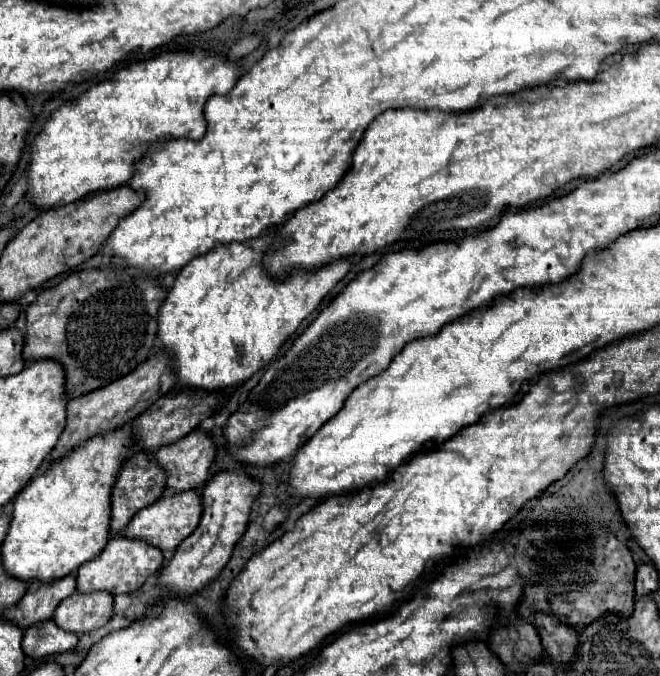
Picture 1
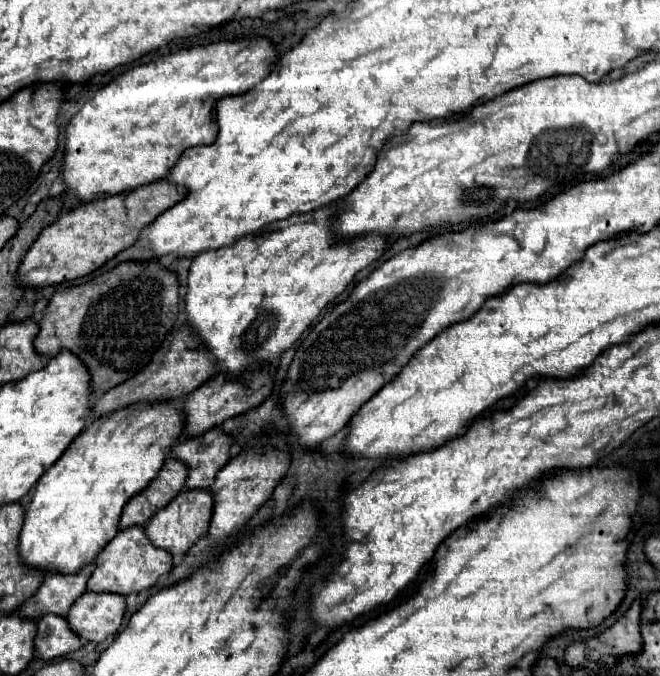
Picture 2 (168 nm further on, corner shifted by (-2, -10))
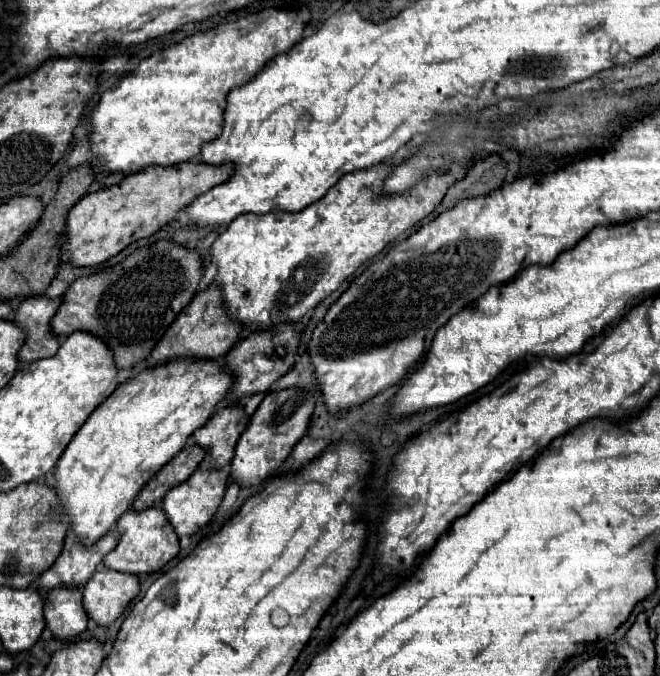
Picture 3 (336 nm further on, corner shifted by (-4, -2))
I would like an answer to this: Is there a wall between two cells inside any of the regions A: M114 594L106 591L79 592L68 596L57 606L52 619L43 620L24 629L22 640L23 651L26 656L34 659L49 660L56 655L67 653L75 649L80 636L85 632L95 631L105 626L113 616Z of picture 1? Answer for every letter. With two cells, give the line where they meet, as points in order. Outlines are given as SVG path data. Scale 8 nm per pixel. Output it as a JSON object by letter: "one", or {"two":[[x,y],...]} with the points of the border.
{"A":{"two":[[52,618],[60,628],[73,631],[79,636]]}}

